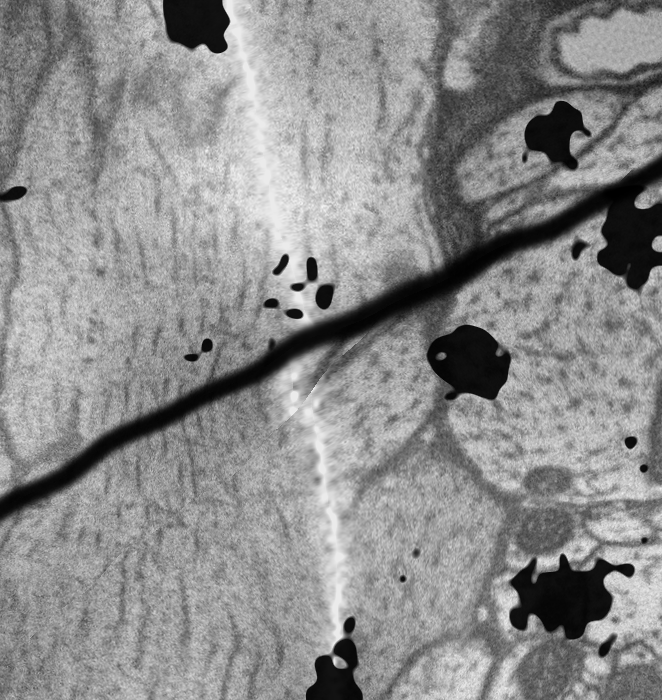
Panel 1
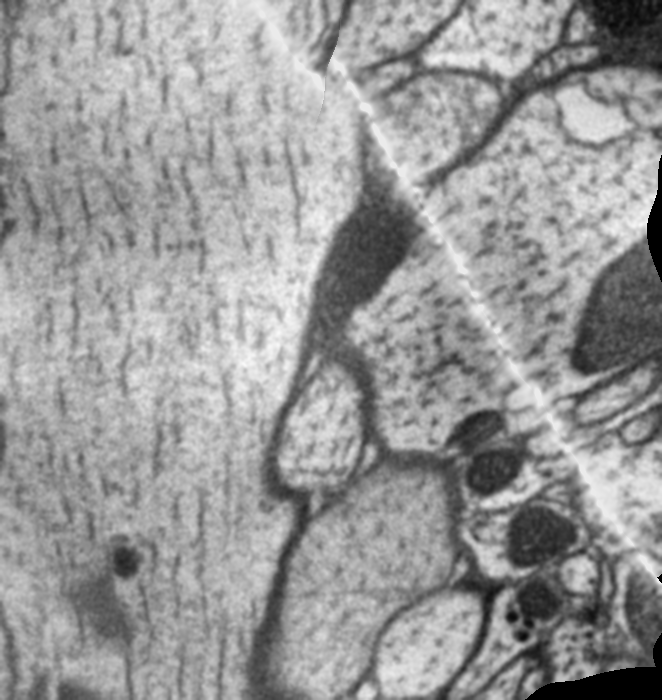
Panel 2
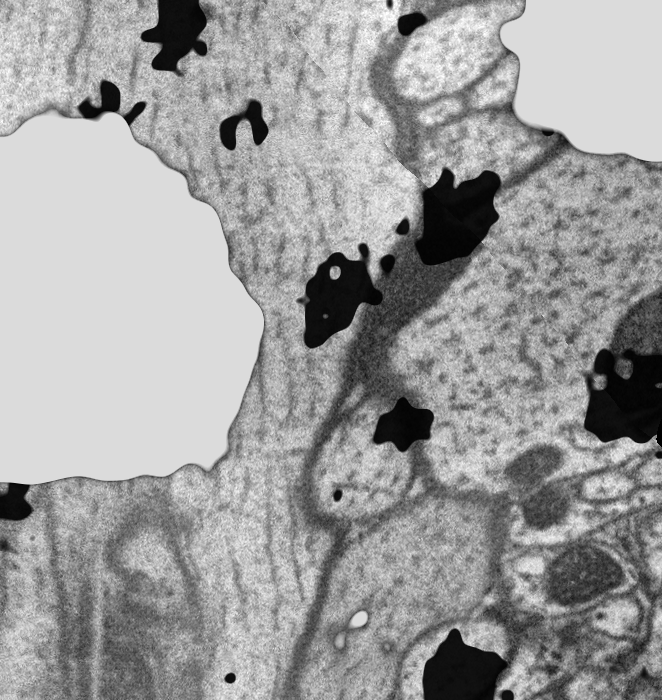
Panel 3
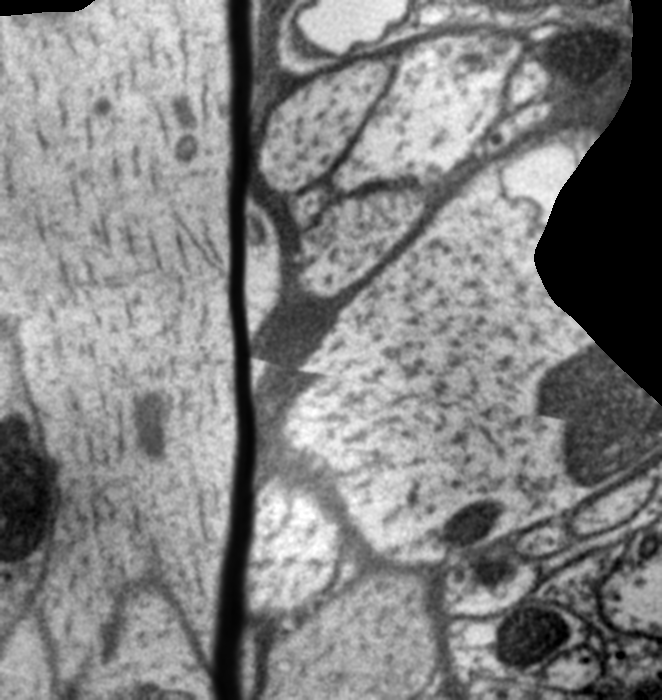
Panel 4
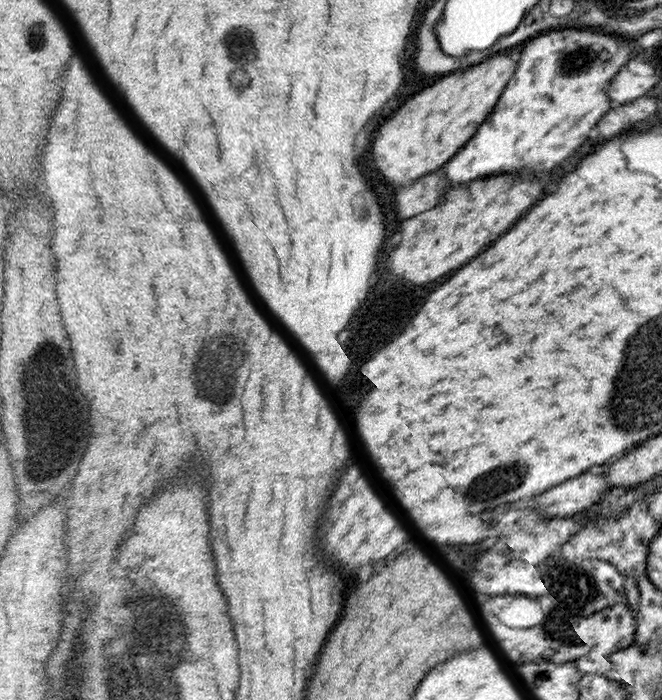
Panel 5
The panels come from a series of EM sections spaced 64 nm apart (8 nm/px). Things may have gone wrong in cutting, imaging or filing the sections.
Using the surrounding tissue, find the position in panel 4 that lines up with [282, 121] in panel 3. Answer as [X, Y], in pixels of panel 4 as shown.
[193, 216]

